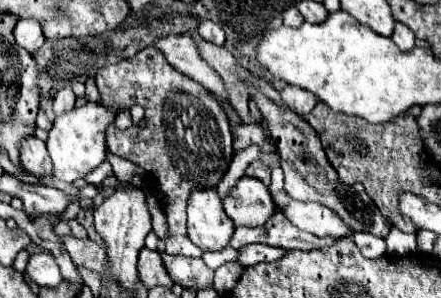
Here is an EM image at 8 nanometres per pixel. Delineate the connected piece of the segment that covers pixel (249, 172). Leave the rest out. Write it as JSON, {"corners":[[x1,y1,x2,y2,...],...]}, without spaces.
{"corners":[[260,160,252,162,252,164,246,168,246,176,258,178,260,182,264,182,264,186,270,186,270,170,266,170,266,164,260,162]]}

